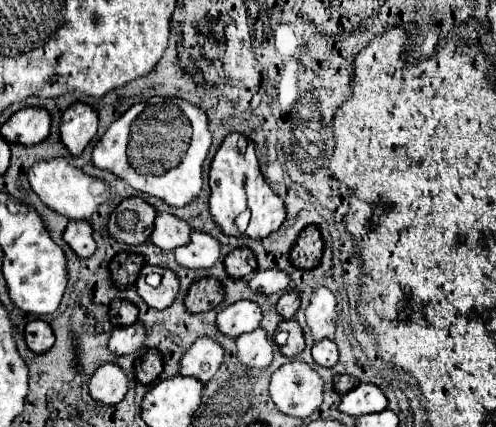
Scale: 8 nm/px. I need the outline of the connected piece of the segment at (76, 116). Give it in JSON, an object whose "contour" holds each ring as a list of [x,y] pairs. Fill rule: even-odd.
{"contour":[[[75,102],[63,112],[61,120],[61,140],[73,156],[79,156],[91,138],[97,134],[99,114],[93,106]]]}

